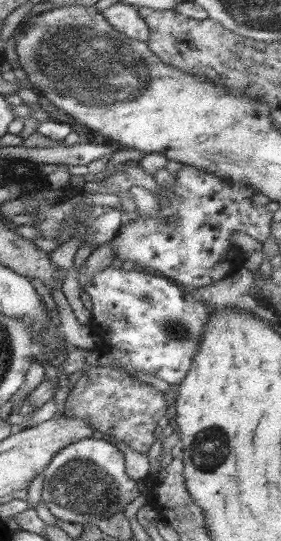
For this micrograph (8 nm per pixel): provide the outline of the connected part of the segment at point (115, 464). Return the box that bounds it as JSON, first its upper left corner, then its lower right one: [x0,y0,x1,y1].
[41,437,140,525]

